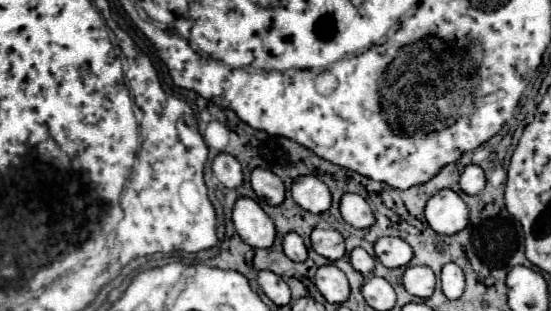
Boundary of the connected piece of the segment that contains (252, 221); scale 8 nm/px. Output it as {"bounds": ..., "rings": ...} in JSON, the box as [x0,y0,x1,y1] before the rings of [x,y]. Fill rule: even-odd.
{"bounds":[232,199,276,249],"rings":[[[238,199],[232,221],[240,237],[254,249],[268,249],[276,239],[276,227],[262,207],[252,199]]]}

